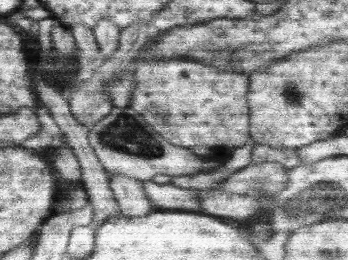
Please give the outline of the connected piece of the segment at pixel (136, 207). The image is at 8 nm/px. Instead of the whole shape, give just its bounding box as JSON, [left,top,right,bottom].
[110,175,155,217]

